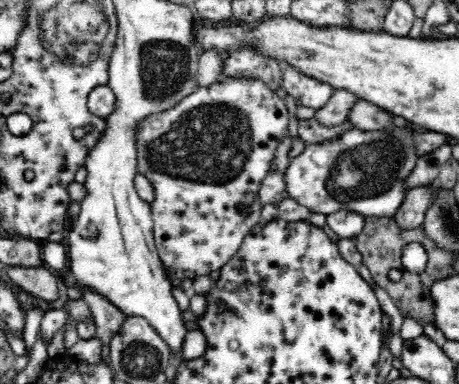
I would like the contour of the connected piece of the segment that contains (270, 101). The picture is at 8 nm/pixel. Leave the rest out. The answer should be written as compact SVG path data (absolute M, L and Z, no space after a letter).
M226 78L208 86L198 86L197 91L188 95L186 99L182 99L174 107L160 111L160 113L152 113L152 115L148 115L146 119L140 121L138 135L136 135L136 171L148 178L152 183L152 188L154 188L154 201L150 203L154 230L153 238L158 255L174 288L181 287L182 279L193 280L198 275L209 275L212 271L219 271L223 265L230 261L246 235L262 218L260 215L262 205L258 200L260 182L270 171L271 161L274 159L280 140L289 137L288 112L286 104L264 82L250 78Z

